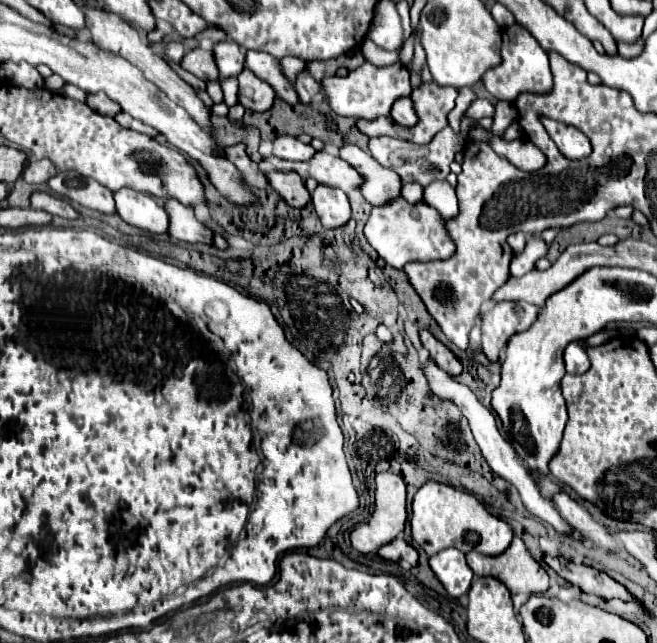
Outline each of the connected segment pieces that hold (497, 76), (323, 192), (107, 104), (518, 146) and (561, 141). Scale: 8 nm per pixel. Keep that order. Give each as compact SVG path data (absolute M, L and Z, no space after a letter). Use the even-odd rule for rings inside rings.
M513 25L511 33L503 32L501 45L501 61L497 67L491 67L485 75L483 75L483 83L487 87L487 91L501 101L515 101L515 97L523 91L531 91L531 93L549 93L553 87L553 75L549 69L549 59L547 59L547 51L535 41L535 37L531 37L531 33L527 33L525 27L521 25Z
M317 185L313 191L313 205L325 229L343 227L351 219L351 207L347 195L341 189Z
M89 93L85 103L97 111L97 113L103 113L103 115L117 115L119 113L119 105L115 105L115 101L111 101L109 97L103 97L103 95L95 95L95 93Z
M519 137L513 141L491 139L491 145L499 155L507 157L511 163L515 163L523 171L537 171L545 165L545 153L539 147L531 145L527 137Z
M543 117L543 127L551 135L551 139L557 143L559 151L569 159L583 159L591 155L591 143L589 139L575 127L565 125L561 121L553 121L549 117Z

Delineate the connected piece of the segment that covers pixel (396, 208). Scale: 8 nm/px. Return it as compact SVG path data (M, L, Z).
M397 197L387 205L373 207L367 225L365 237L373 245L373 249L395 269L403 269L409 261L435 261L447 259L455 253L455 245L447 235L443 217L427 203L407 203L405 199Z

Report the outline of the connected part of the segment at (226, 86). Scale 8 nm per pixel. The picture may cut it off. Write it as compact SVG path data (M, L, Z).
M235 77L231 79L221 79L221 87L223 87L223 95L225 95L225 103L227 107L233 107L239 103L239 83Z

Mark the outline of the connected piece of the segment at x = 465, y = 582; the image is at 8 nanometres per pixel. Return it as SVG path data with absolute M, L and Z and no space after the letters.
M443 549L437 555L429 559L429 567L437 575L437 579L443 583L445 591L451 597L461 597L469 591L473 571L465 561L465 555L459 549Z

